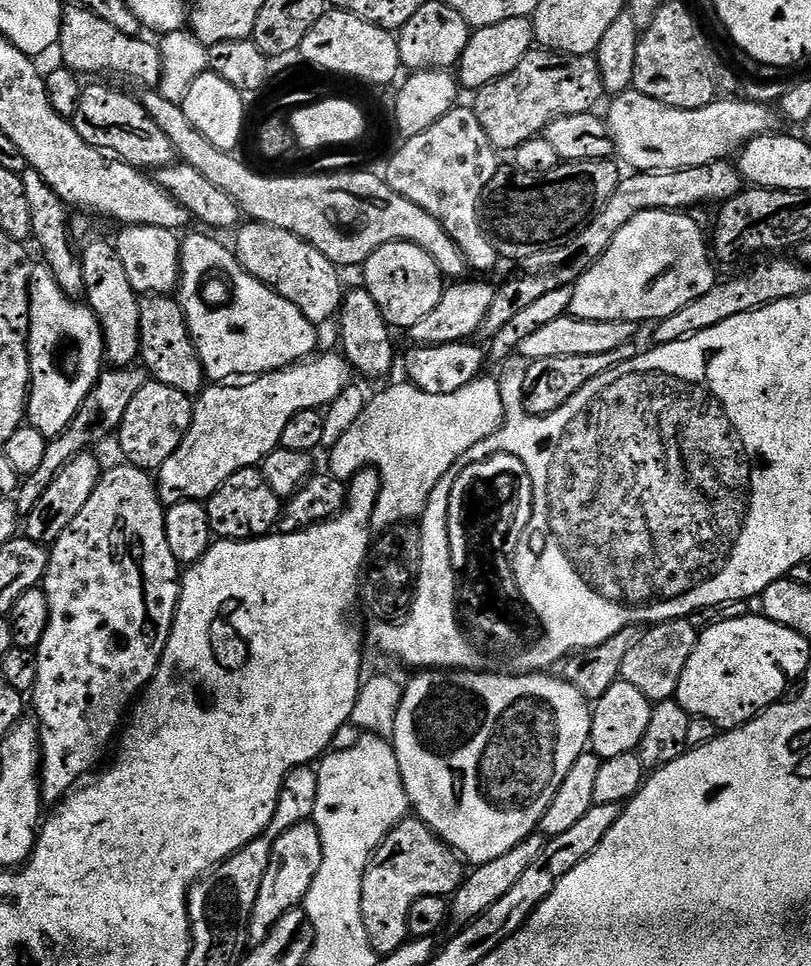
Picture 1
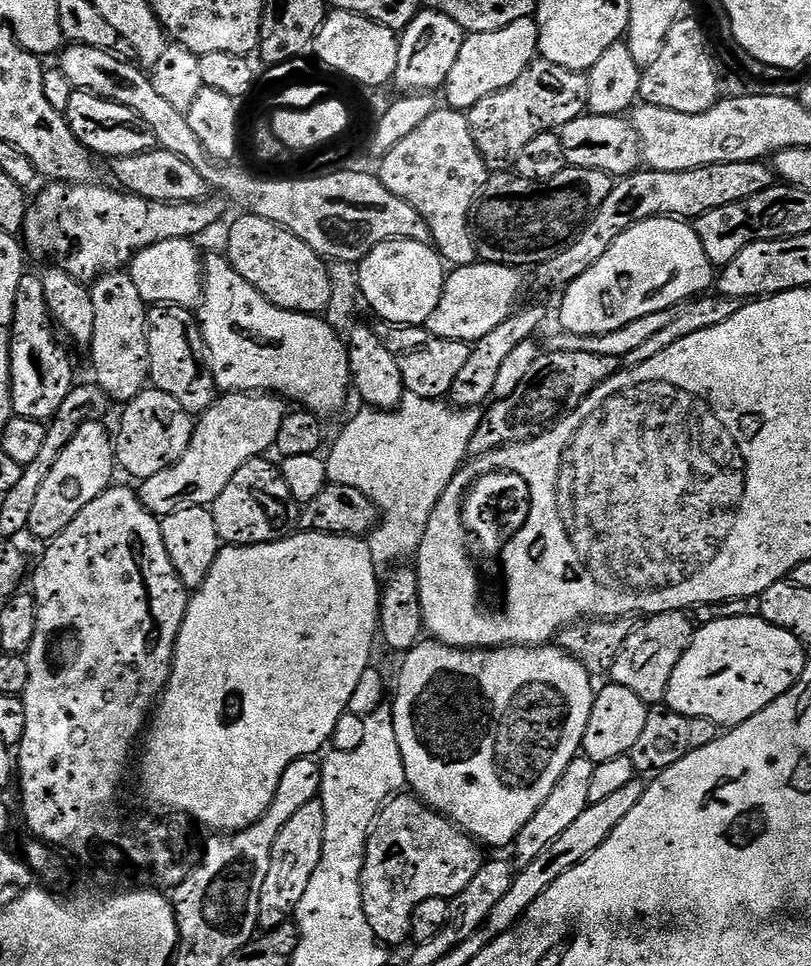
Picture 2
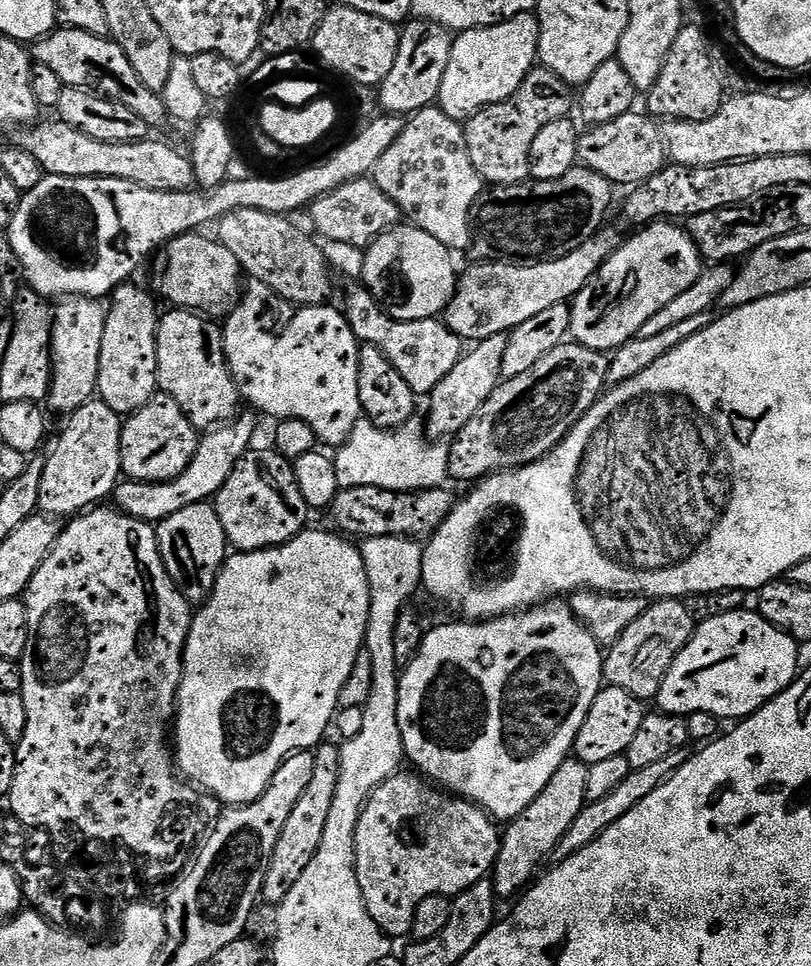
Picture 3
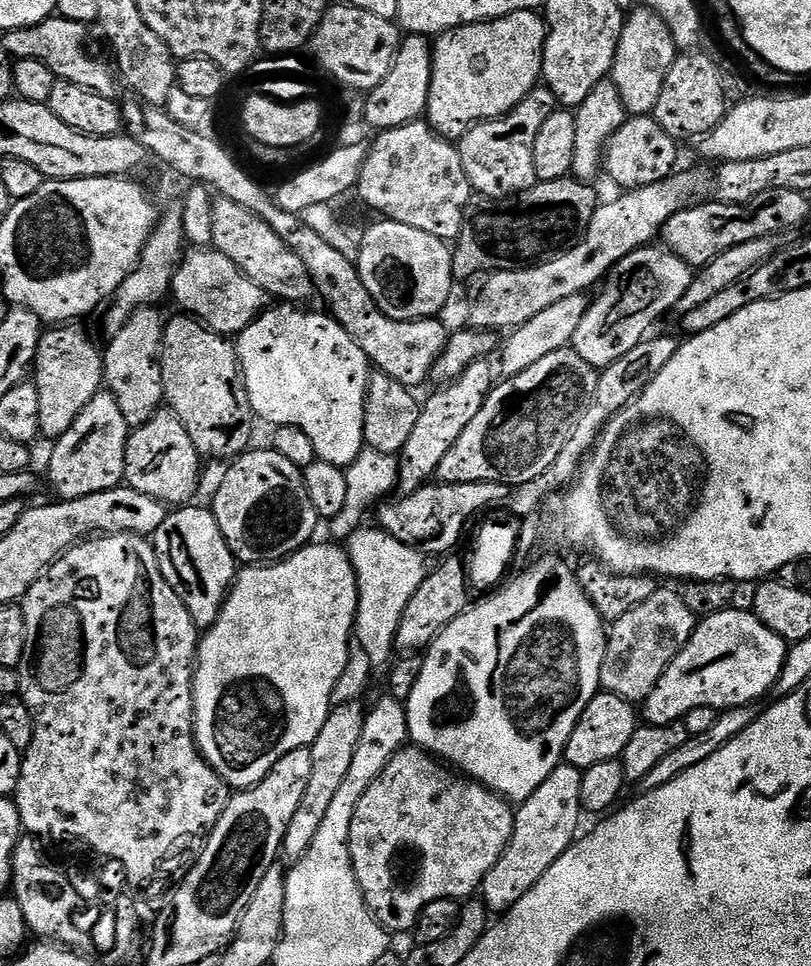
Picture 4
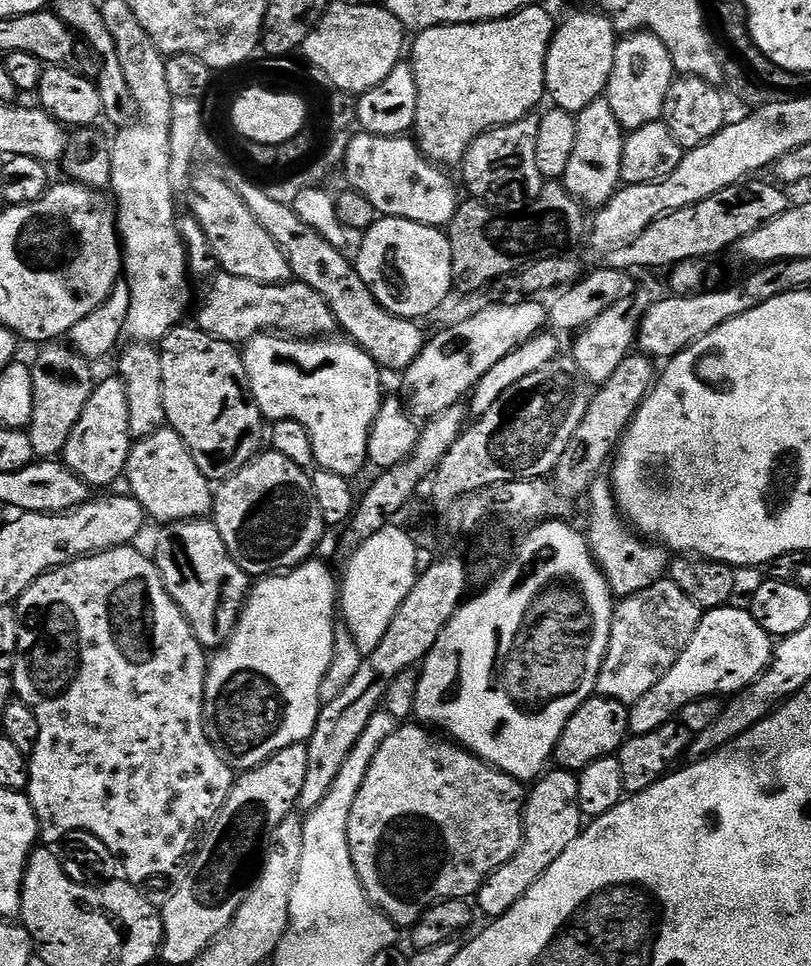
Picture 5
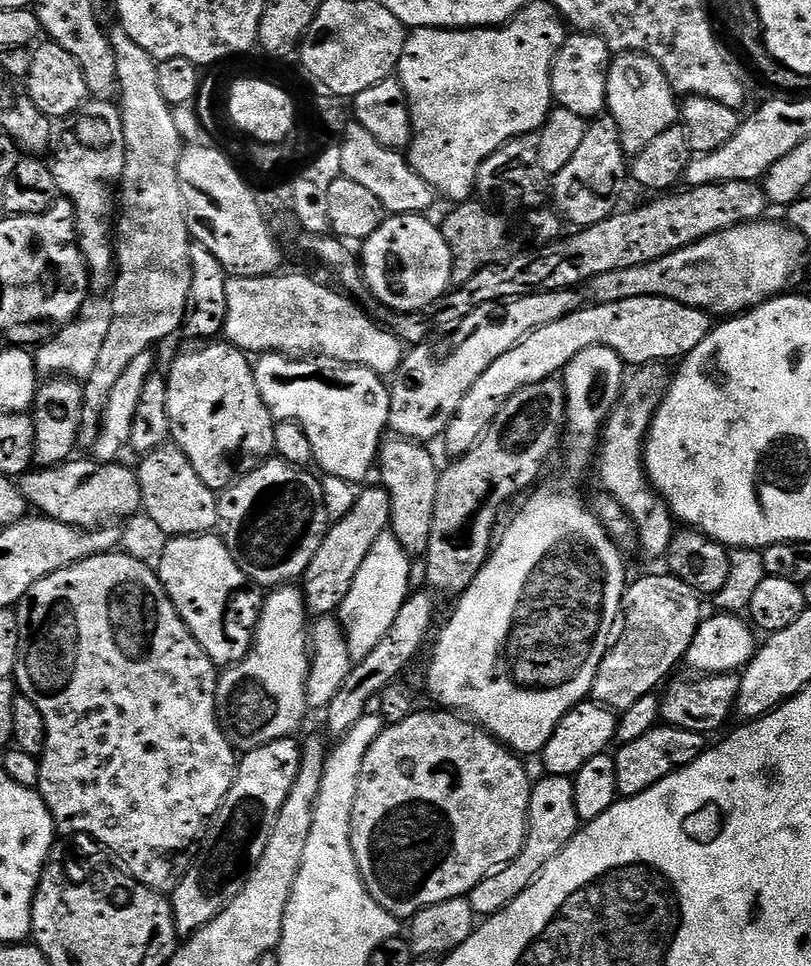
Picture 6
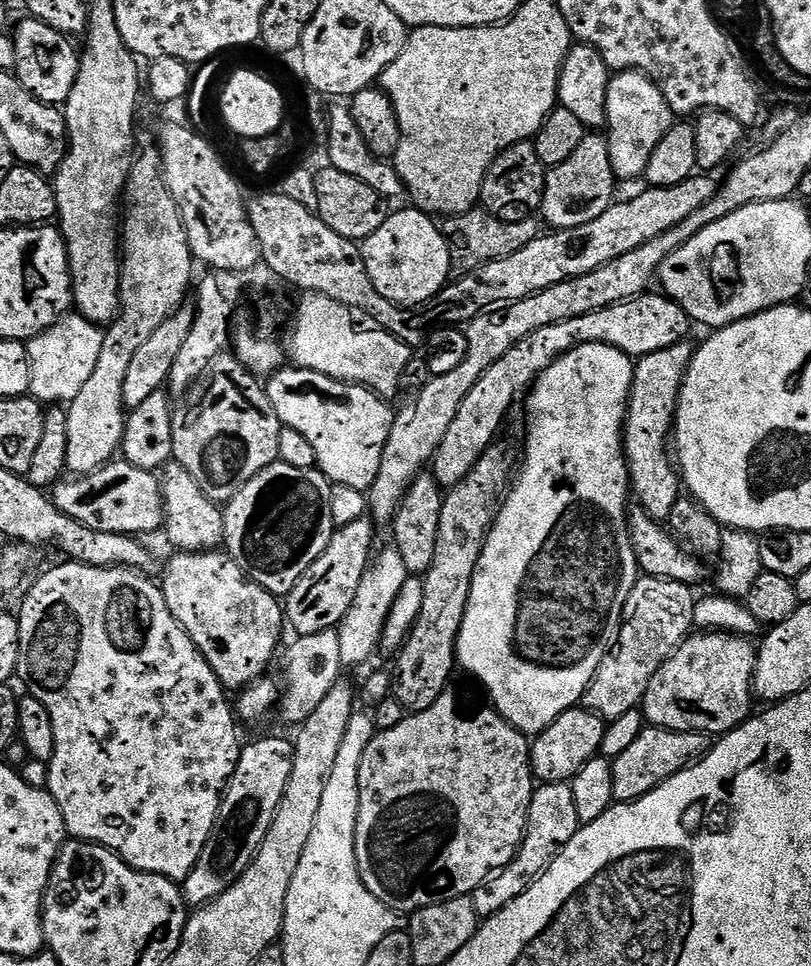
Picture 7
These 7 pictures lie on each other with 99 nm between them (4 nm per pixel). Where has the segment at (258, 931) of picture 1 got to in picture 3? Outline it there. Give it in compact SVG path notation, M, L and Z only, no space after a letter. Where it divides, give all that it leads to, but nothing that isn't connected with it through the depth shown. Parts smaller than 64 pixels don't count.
M324 742L314 752L314 778L302 793L302 798L290 813L286 826L282 826L282 838L278 838L278 846L274 846L274 854L270 858L270 866L266 874L266 882L262 893L263 903L279 906L294 890L294 882L302 878L306 866L310 866L310 858L318 854L318 846L322 846L322 833L326 831L326 818L330 815L330 806L334 802L334 794L338 790L338 766L340 750L334 743Z

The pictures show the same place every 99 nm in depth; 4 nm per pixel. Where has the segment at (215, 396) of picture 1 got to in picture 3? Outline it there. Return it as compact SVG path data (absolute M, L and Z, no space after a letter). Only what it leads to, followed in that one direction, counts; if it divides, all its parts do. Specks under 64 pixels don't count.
M241 415L235 422L229 422L215 430L209 431L208 436L199 441L196 453L190 466L182 475L164 484L151 484L125 479L116 485L114 504L119 511L139 520L159 522L170 518L170 514L178 514L178 510L186 510L186 506L203 504L211 501L217 490L230 478L234 466L245 452L253 447L252 435L256 432L256 424L250 417Z

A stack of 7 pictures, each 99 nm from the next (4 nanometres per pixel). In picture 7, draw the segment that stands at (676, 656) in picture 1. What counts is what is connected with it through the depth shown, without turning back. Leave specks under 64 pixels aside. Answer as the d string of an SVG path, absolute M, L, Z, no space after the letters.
M641 575L637 579L624 603L624 619L618 633L618 643L607 656L602 658L594 678L588 683L588 688L584 691L583 707L605 722L622 718L622 714L641 707L646 690L650 686L650 678L654 678L654 674L658 674L660 667L672 657L673 650L688 639L693 631L692 615L697 597L692 596L692 592L693 589L682 582L645 575Z

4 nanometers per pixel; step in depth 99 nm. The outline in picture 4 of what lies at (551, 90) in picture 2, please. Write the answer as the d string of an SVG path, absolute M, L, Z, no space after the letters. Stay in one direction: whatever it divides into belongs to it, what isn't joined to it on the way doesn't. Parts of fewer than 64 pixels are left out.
M538 86L512 112L497 120L483 120L459 140L462 167L477 197L508 202L538 183L534 174L534 142L546 118L557 111L558 101L553 92L546 86Z

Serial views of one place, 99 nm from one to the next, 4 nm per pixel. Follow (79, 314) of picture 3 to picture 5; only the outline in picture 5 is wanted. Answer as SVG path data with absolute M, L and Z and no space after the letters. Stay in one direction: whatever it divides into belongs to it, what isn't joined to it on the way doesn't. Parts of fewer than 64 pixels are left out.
M52 342L37 352L40 353L36 361L30 364L34 378L34 414L26 431L37 458L56 458L63 453L66 442L70 442L70 434L78 426L86 402L90 402L94 379L88 369L91 368L88 359L67 343Z

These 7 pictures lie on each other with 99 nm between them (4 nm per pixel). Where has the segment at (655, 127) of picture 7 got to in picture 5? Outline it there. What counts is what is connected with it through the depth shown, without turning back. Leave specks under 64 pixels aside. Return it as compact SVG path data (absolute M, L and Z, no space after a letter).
M641 30L625 35L616 45L614 70L610 70L606 93L610 110L614 110L618 122L625 130L655 124L663 117L666 94L673 79L674 69L670 54L666 46L662 46L662 42L654 38L652 32Z

